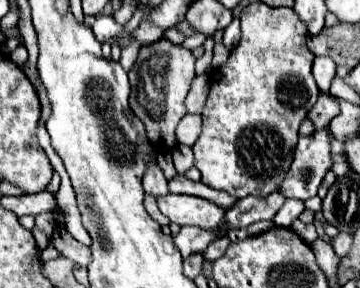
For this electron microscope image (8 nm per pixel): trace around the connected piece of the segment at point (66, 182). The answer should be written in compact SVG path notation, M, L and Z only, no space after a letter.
M39 124L39 132L37 132L37 134L39 134L39 136L37 136L37 138L39 138L39 144L43 146L43 150L47 152L49 160L51 160L51 164L53 164L53 170L55 170L61 178L59 191L55 194L55 198L58 208L65 217L65 227L77 241L90 247L91 238L82 225L81 215L76 203L75 192L65 166L63 166L59 154L53 150L51 140L49 140L49 134L47 134L47 130L45 130L41 124Z

